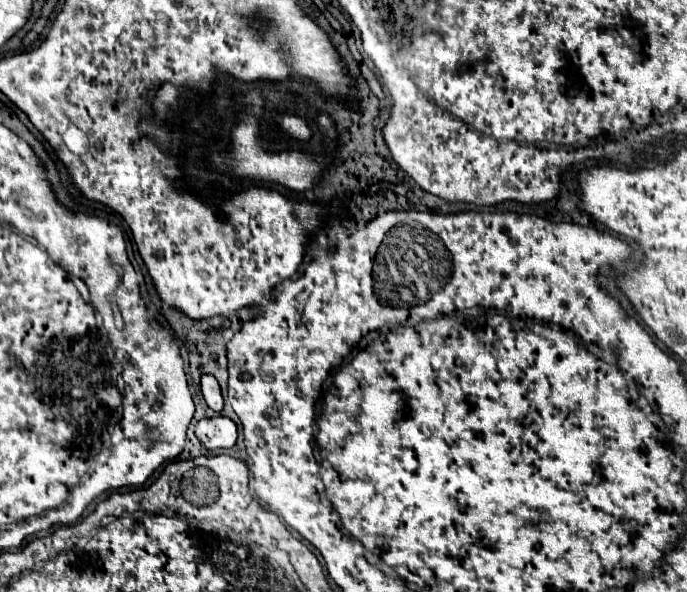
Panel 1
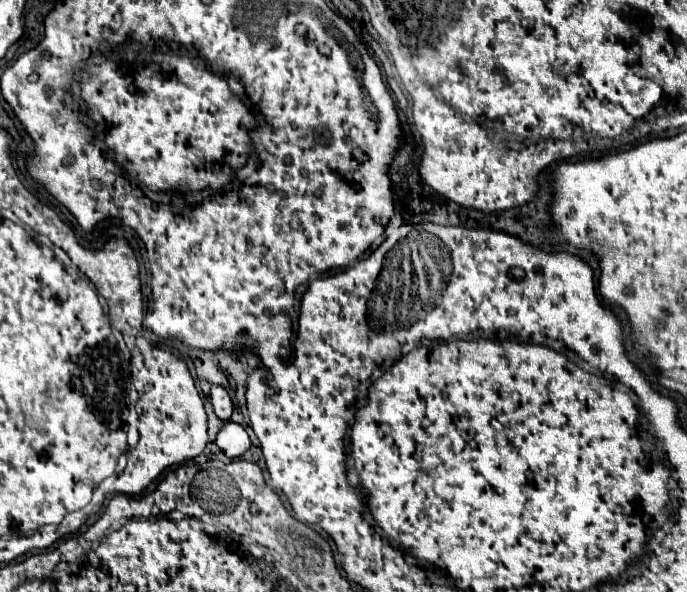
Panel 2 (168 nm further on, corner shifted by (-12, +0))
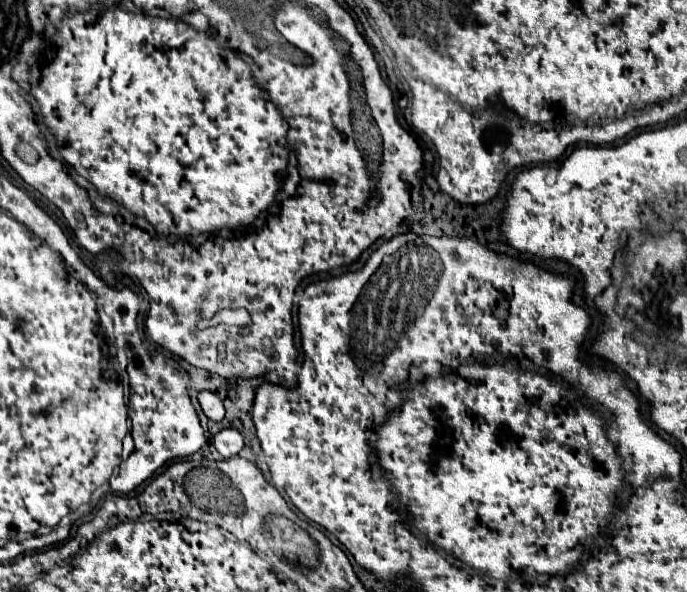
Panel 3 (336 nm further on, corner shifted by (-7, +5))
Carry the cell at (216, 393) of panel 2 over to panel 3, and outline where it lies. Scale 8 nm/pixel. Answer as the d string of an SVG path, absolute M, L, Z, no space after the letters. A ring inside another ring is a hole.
M203 390L203 392L199 392L197 398L199 398L199 404L201 404L201 408L203 408L203 412L207 414L209 420L213 420L213 422L223 420L225 408L223 408L223 402L221 402L221 398L217 394Z

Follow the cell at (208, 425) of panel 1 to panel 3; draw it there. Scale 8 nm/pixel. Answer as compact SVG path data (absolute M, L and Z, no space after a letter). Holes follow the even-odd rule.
M223 428L221 432L215 434L213 444L223 458L231 458L231 456L237 456L241 452L243 436L235 428Z

